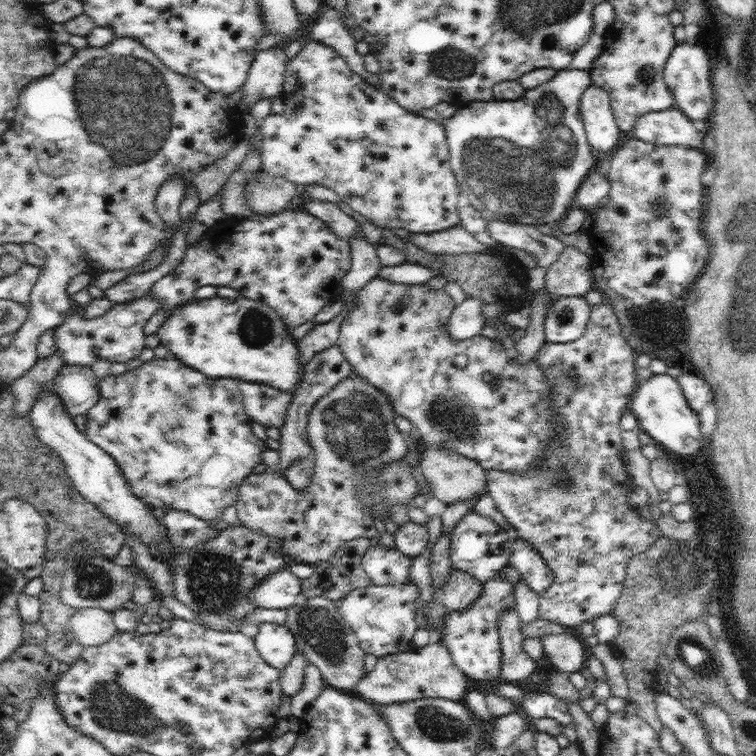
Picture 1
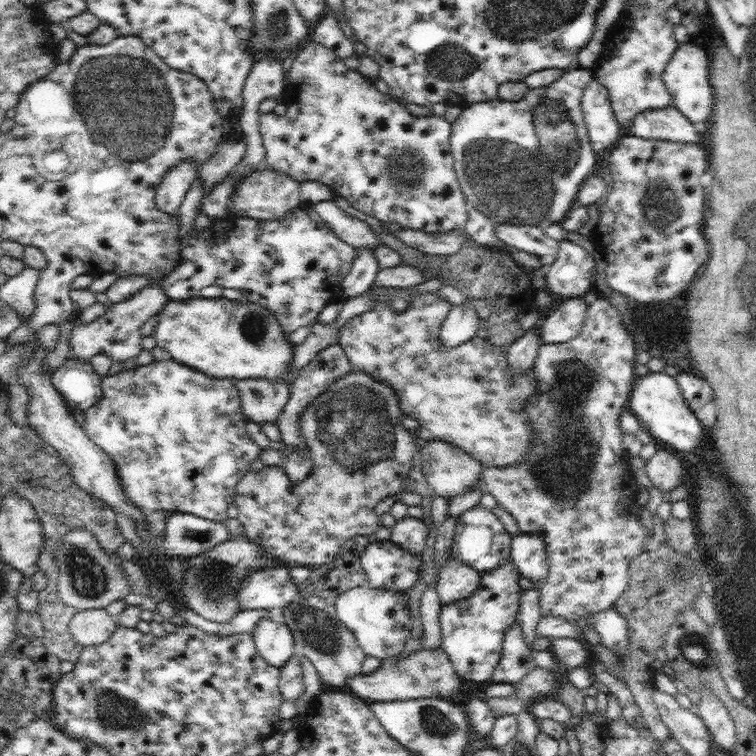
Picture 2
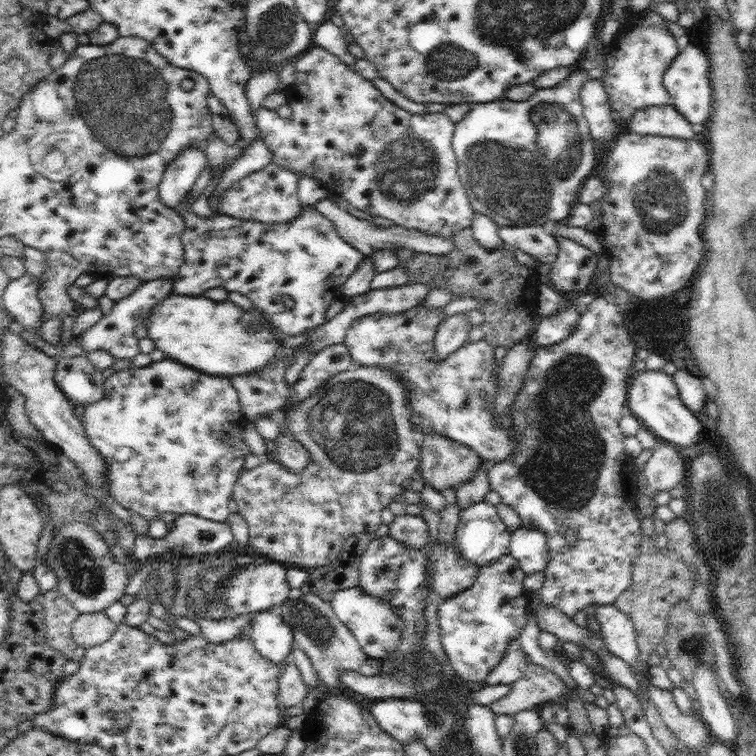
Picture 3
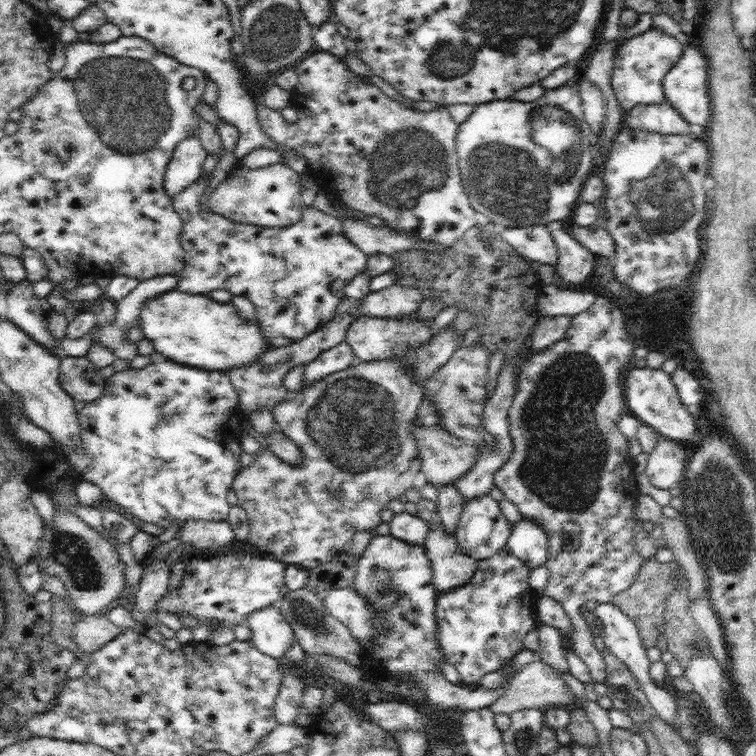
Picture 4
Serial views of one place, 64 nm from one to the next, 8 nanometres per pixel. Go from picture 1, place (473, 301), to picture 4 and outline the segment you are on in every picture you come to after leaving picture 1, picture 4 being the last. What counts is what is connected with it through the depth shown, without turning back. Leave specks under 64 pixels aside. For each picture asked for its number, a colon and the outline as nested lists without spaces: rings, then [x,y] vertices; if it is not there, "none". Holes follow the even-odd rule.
2: [[[453,306],[447,320],[441,324],[439,338],[447,348],[457,348],[475,336],[477,322],[481,318],[475,314],[473,306]]]
3: [[[453,314],[447,316],[439,326],[437,326],[437,334],[435,334],[435,352],[437,352],[437,360],[445,360],[445,356],[449,356],[451,352],[455,352],[457,348],[461,348],[469,338],[469,322],[465,320],[463,314]]]
4: [[[449,324],[445,330],[441,330],[437,336],[433,336],[433,340],[427,344],[427,346],[419,346],[415,350],[409,350],[403,358],[385,358],[385,360],[373,360],[373,362],[353,362],[349,368],[345,368],[343,372],[333,372],[321,380],[313,380],[313,384],[307,384],[299,390],[297,398],[293,400],[285,400],[285,402],[279,402],[277,406],[273,406],[273,420],[275,420],[275,426],[277,430],[281,430],[287,438],[291,438],[303,452],[303,462],[297,464],[297,466],[291,466],[291,464],[283,464],[283,460],[277,460],[269,450],[261,448],[259,454],[251,454],[255,458],[255,462],[247,468],[241,468],[239,474],[235,476],[231,488],[239,500],[237,506],[243,508],[243,512],[247,514],[247,520],[249,520],[249,538],[247,542],[253,544],[257,550],[261,550],[265,556],[273,558],[273,560],[279,560],[281,564],[293,564],[293,566],[299,566],[303,570],[309,570],[313,566],[319,566],[319,564],[325,564],[329,560],[333,560],[333,554],[337,554],[339,550],[345,548],[345,544],[353,538],[355,532],[359,530],[371,530],[375,532],[375,528],[381,524],[379,520],[379,512],[387,508],[387,504],[391,500],[395,500],[397,496],[401,496],[407,488],[413,488],[413,476],[421,470],[421,458],[419,458],[419,448],[417,448],[417,416],[415,416],[415,410],[419,408],[421,400],[423,400],[423,394],[425,394],[425,388],[423,388],[423,382],[429,380],[439,368],[443,368],[443,364],[447,364],[447,360],[453,356],[453,352],[457,352],[459,344],[461,344],[461,336],[455,334],[455,328]]]

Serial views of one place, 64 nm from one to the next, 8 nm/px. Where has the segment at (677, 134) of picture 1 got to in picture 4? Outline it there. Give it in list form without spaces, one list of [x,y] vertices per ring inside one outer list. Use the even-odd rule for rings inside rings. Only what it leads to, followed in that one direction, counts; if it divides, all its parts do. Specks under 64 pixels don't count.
[[[667,102],[663,104],[637,104],[625,116],[629,128],[641,128],[659,134],[689,134],[689,122]]]

